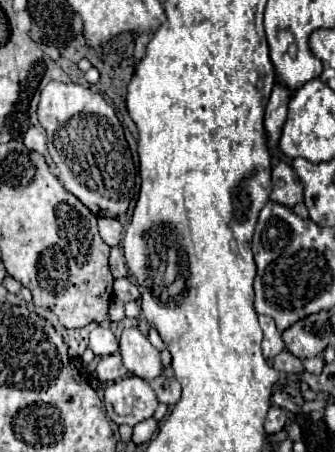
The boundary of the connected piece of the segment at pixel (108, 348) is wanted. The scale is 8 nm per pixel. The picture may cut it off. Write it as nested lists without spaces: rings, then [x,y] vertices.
[[[100,324],[90,332],[90,348],[96,356],[110,356],[118,352],[118,340],[106,324]]]

